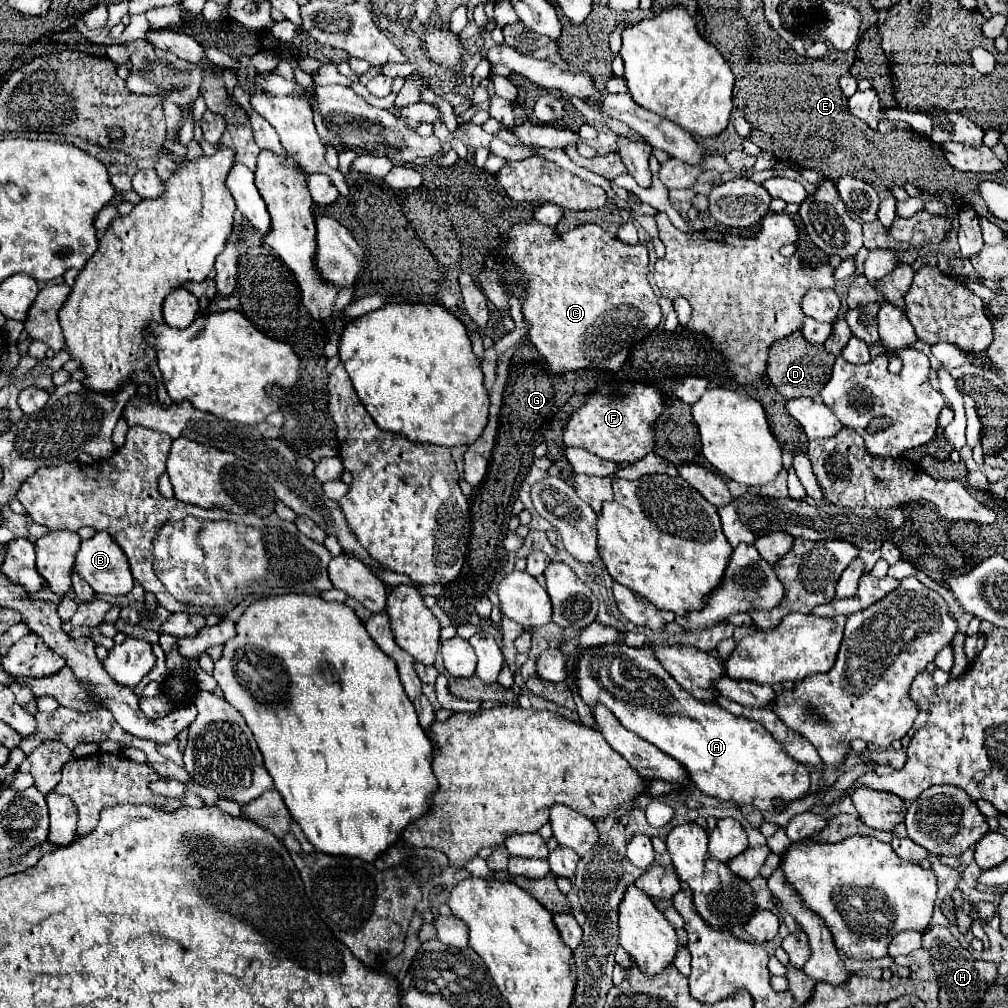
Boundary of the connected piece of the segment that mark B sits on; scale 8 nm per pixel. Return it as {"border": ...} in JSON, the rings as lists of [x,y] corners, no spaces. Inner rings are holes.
{"border":[[[97,532],[93,538],[81,542],[81,548],[79,548],[77,560],[75,560],[75,570],[97,594],[119,596],[119,594],[129,594],[133,588],[133,576],[131,576],[127,556],[123,554],[123,550],[113,542],[113,538],[107,532]]]}

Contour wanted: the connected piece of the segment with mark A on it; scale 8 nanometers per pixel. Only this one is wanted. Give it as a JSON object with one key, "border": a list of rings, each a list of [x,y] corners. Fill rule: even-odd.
{"border":[[[603,644],[599,648],[589,648],[583,652],[583,656],[579,656],[579,664],[575,664],[575,672],[569,672],[569,680],[591,710],[597,704],[607,706],[627,730],[635,732],[639,738],[657,746],[661,752],[679,760],[689,772],[691,784],[707,796],[731,800],[739,806],[753,804],[759,810],[779,812],[779,802],[789,804],[809,792],[809,772],[795,760],[791,762],[791,758],[761,724],[749,718],[733,716],[721,706],[709,706],[695,700],[675,682],[671,674],[667,674],[651,648],[631,648],[625,644]]]}

